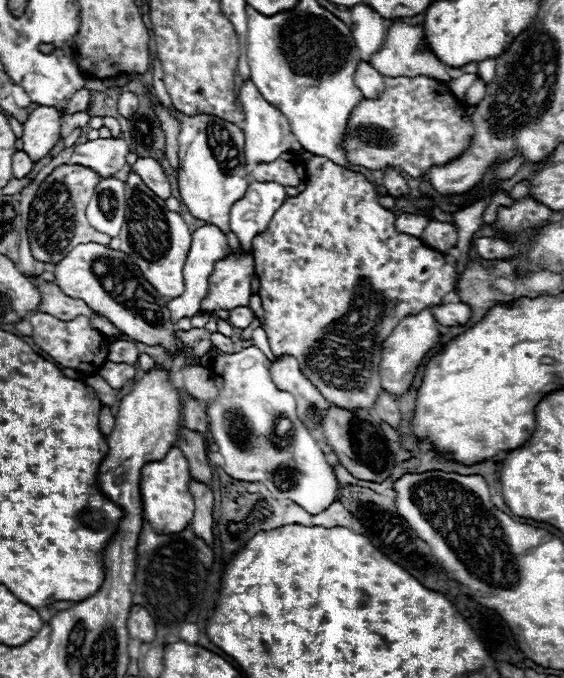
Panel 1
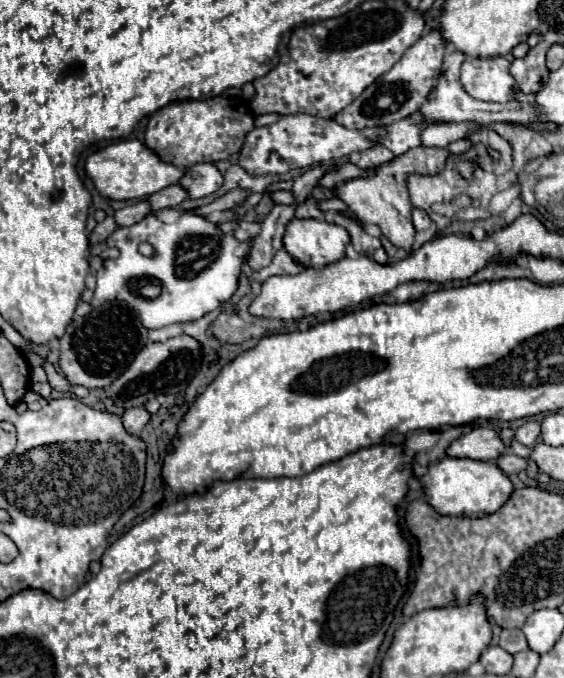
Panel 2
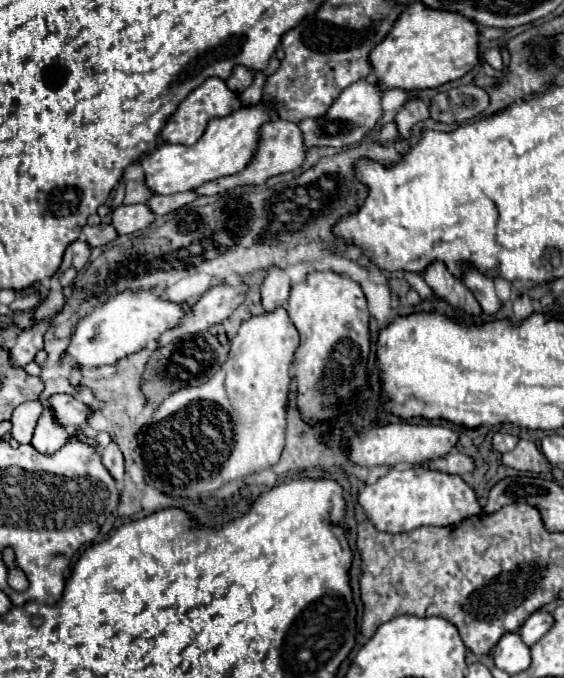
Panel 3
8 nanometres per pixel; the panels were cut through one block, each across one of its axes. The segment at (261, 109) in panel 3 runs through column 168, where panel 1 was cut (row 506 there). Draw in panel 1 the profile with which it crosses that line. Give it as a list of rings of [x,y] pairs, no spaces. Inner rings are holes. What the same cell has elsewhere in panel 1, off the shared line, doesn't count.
[[[172,448],[162,460],[150,462],[142,468],[140,492],[142,492],[142,502],[144,502],[144,516],[154,532],[176,534],[176,532],[182,532],[190,524],[194,516],[194,500],[188,492],[190,480],[192,476],[188,470],[188,460],[184,458],[180,448]]]

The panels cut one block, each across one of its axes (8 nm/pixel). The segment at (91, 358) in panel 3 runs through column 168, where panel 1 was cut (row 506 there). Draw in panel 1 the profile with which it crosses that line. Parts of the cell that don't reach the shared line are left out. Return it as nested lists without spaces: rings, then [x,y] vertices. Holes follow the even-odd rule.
[[[248,346],[240,352],[234,354],[222,354],[218,356],[212,366],[212,376],[218,388],[218,398],[206,408],[208,416],[210,416],[210,434],[214,444],[218,446],[218,452],[224,456],[224,472],[236,480],[246,480],[246,482],[264,482],[266,488],[272,492],[274,498],[278,500],[292,500],[298,506],[302,506],[308,514],[316,514],[322,512],[324,508],[328,508],[340,492],[340,484],[334,476],[332,466],[326,462],[324,452],[320,450],[320,446],[316,444],[316,440],[310,436],[310,432],[306,430],[306,426],[300,422],[298,414],[296,414],[296,400],[292,394],[282,392],[276,388],[276,384],[272,382],[270,376],[270,360],[264,356],[264,352],[256,346]],[[236,412],[238,416],[242,416],[242,422],[246,426],[246,430],[236,430],[230,434],[228,438],[228,418],[224,414],[232,414]],[[278,416],[286,416],[292,426],[294,426],[294,436],[290,438],[280,438],[274,434],[274,422]]]

